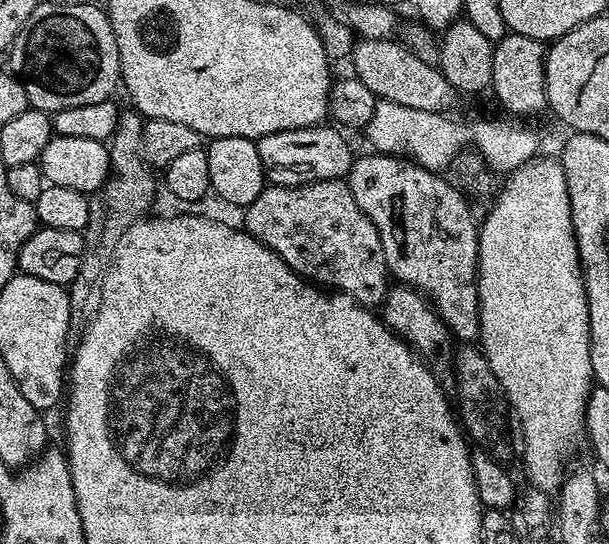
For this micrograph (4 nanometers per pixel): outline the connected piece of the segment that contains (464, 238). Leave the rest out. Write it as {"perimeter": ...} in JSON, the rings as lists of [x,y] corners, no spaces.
{"perimeter":[[[367,151],[364,157],[356,156],[345,178],[351,188],[357,207],[371,217],[381,235],[381,247],[385,251],[388,274],[396,282],[419,290],[439,312],[447,324],[452,338],[460,337],[463,343],[475,343],[481,331],[479,314],[479,225],[471,214],[471,205],[463,198],[464,190],[450,185],[445,176],[431,172],[414,160],[399,155]]]}

